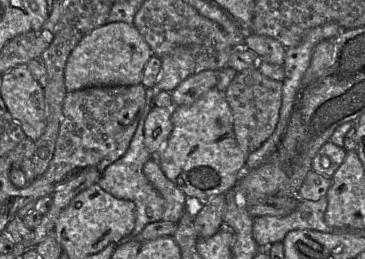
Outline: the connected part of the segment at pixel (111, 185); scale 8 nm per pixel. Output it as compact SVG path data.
M146 88L145 107L128 150L121 158L108 165L102 171L102 176L97 183L103 190L110 193L114 197L130 200L135 203L135 227L130 237L138 235L147 224L162 220L165 209L165 201L163 197L153 187L143 173L144 164L150 159L154 158L154 156L147 150L144 143L144 123L148 113L154 107L152 101L156 92L158 92L156 88Z

